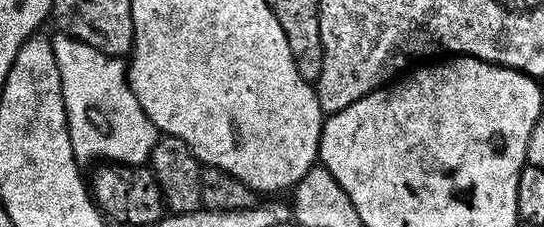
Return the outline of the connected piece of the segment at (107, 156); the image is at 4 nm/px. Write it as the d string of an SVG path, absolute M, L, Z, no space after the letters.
M59 33L56 36L51 43L60 70L69 137L76 158L124 165L146 164L161 133L153 121L149 121L131 92L124 60L101 53L96 47L90 47L71 35Z

